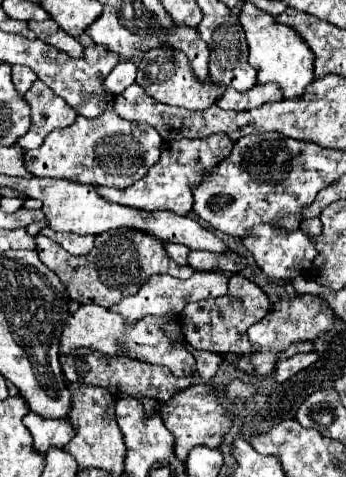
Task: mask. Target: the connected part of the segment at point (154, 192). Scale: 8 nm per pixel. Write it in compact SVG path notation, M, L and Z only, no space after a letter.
M213 134L213 136L201 138L201 140L181 138L175 142L165 142L163 150L161 150L161 160L155 166L151 166L151 170L147 172L145 178L141 178L127 190L107 188L107 186L95 186L95 188L99 190L99 196L103 196L115 204L123 204L123 206L131 206L131 208L139 208L139 210L171 210L175 214L185 216L193 206L191 186L201 180L201 174L205 170L211 170L223 158L227 158L231 148L233 148L233 142L223 134Z

